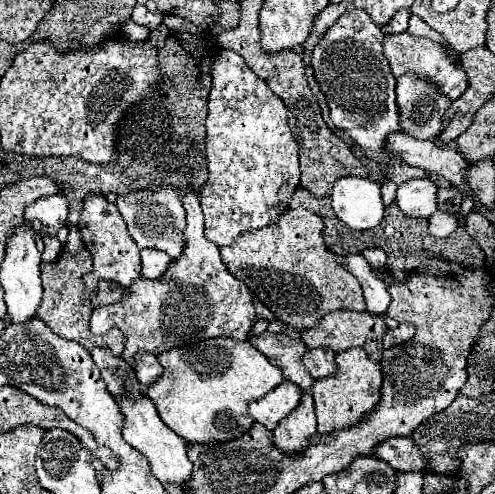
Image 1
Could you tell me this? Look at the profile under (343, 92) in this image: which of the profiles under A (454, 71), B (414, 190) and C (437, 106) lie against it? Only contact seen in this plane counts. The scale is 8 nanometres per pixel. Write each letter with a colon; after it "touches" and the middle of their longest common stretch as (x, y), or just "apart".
A: touches (387, 60)
B: touches (413, 178)
C: touches (396, 105)

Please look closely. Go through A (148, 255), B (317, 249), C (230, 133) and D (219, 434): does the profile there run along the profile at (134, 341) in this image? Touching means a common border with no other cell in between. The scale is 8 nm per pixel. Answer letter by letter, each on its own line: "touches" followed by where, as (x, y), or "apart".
A: touches (160, 275)
B: touches (234, 276)
C: touches (203, 224)
D: touches (204, 339)

